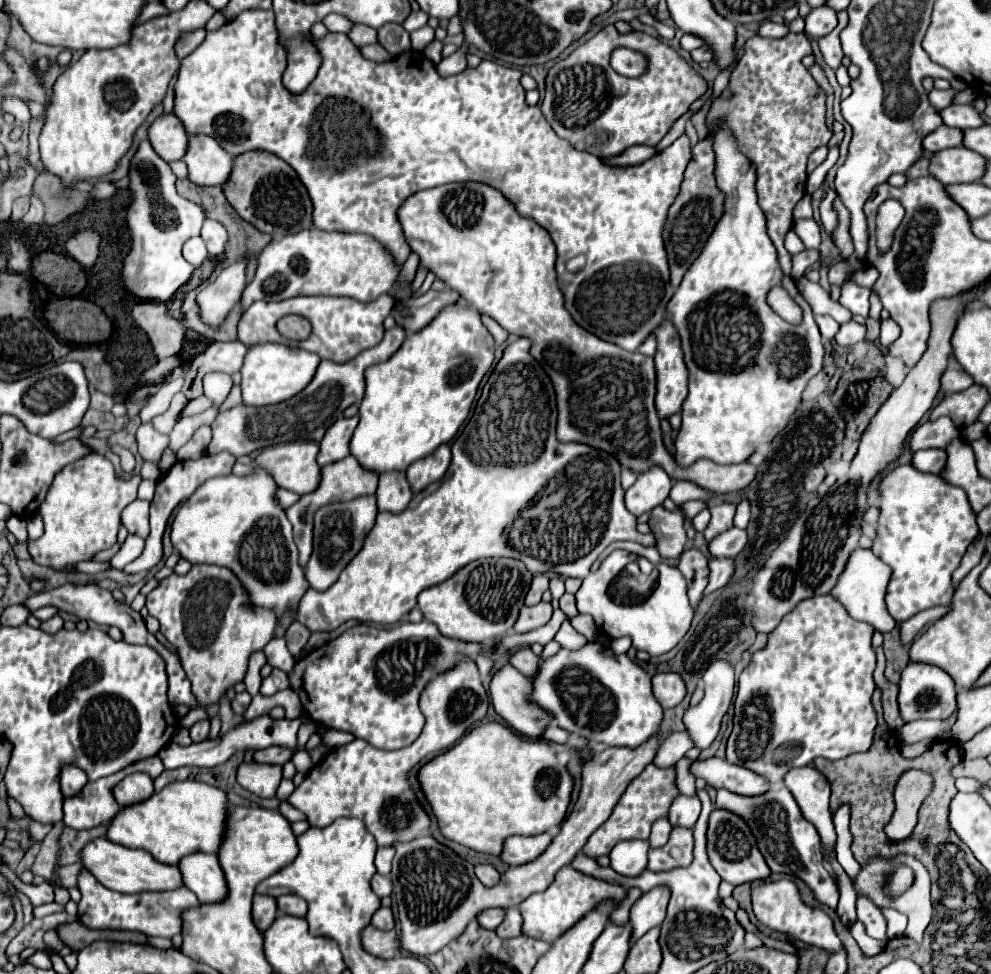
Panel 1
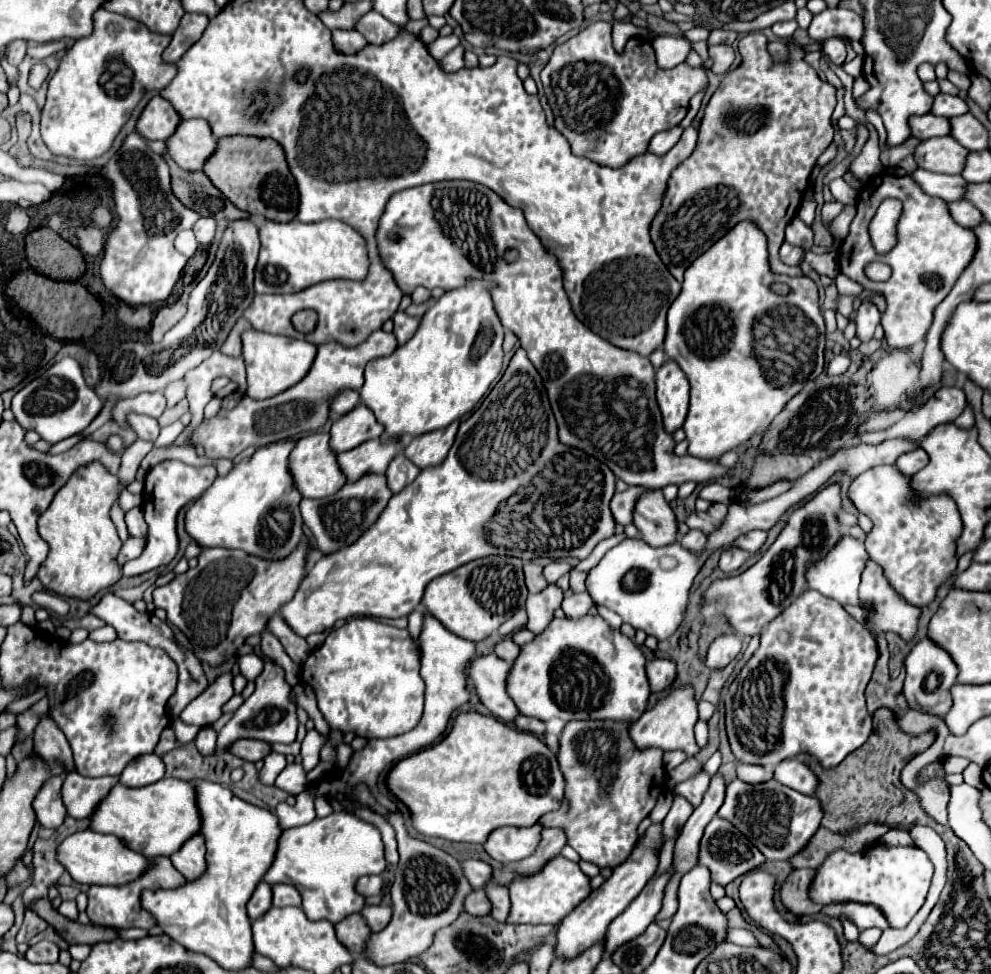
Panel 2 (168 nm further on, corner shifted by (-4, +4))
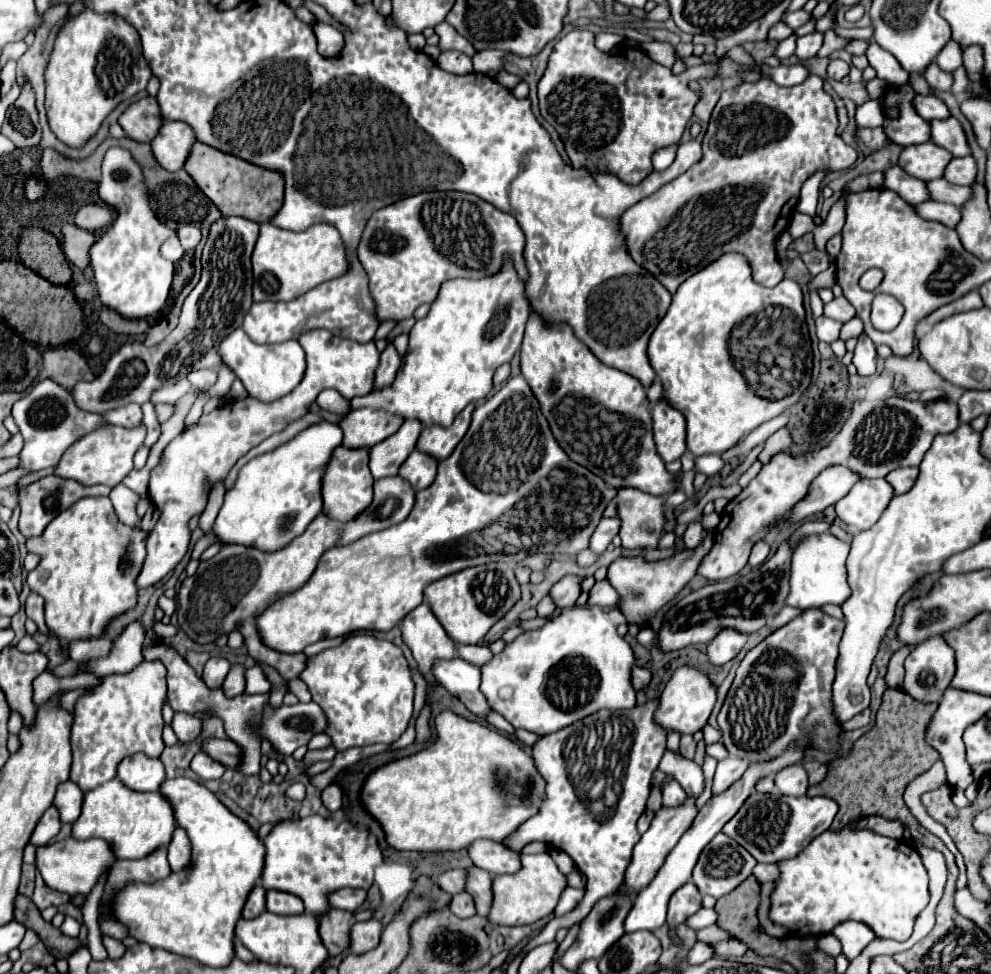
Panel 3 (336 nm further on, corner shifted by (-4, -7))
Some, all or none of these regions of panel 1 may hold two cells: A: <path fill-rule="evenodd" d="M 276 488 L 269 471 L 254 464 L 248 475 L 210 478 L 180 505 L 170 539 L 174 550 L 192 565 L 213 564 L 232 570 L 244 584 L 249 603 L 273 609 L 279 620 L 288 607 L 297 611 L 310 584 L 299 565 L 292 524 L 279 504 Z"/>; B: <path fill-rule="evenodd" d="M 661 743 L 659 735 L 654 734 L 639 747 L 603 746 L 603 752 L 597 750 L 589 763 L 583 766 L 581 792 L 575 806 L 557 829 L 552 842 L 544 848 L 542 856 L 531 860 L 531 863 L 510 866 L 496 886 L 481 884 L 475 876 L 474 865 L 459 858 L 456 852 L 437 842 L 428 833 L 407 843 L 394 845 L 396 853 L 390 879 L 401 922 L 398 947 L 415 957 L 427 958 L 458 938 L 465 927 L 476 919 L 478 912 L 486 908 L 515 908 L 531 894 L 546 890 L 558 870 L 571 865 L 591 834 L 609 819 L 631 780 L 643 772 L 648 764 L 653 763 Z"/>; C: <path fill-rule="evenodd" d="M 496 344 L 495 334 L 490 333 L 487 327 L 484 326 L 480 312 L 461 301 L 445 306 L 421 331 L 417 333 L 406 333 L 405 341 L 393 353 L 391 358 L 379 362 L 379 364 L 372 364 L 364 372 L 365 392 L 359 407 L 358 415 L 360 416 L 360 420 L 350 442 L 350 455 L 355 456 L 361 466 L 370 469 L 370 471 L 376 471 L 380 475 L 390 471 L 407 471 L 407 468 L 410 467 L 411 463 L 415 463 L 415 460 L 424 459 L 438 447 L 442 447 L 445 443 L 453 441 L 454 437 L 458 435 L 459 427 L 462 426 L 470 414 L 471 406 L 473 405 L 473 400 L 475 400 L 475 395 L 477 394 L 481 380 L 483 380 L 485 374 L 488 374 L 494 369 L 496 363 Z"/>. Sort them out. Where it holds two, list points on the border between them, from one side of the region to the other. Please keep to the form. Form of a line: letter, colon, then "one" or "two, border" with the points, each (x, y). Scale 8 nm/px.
A: one
B: one
C: one

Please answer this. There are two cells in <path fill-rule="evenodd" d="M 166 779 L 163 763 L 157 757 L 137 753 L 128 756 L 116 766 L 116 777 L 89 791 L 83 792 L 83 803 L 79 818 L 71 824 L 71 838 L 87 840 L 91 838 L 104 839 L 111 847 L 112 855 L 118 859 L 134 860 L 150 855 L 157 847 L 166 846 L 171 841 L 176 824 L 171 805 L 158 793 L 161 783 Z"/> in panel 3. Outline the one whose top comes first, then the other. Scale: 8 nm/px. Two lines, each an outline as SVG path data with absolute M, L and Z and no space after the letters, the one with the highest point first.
M137 753L119 762L116 777L132 791L158 792L160 784L166 779L166 772L157 757Z
M115 777L83 792L79 818L71 824L71 838L104 839L118 859L134 860L150 855L171 841L176 824L171 805L158 792L135 792Z

